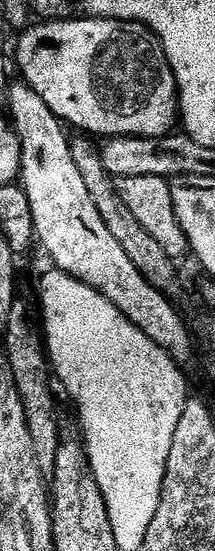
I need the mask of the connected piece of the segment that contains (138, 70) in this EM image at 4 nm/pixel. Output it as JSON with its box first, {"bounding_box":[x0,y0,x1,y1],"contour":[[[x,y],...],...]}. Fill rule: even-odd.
{"bounding_box":[18,17,180,139],"contour":[[[75,17],[61,21],[42,21],[37,25],[39,27],[34,27],[35,25],[27,26],[19,34],[23,34],[18,39],[18,71],[22,74],[19,76],[21,82],[26,83],[36,93],[40,93],[40,97],[44,100],[44,105],[48,105],[48,109],[52,109],[52,113],[56,113],[56,117],[61,119],[63,124],[69,125],[71,128],[73,128],[72,126],[79,127],[82,130],[79,132],[85,133],[90,137],[104,135],[102,137],[130,136],[132,138],[160,139],[175,130],[176,124],[180,119],[178,86],[174,80],[172,69],[166,60],[164,49],[158,44],[156,36],[146,27],[140,23],[126,23],[122,19],[95,19],[93,17]]]}

